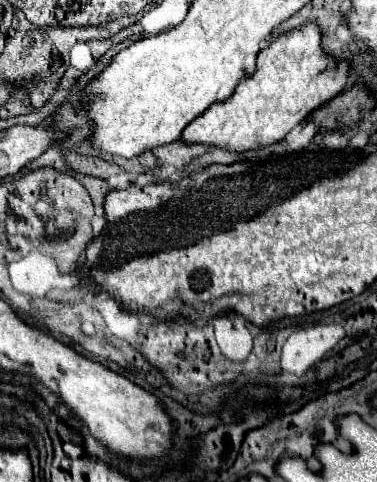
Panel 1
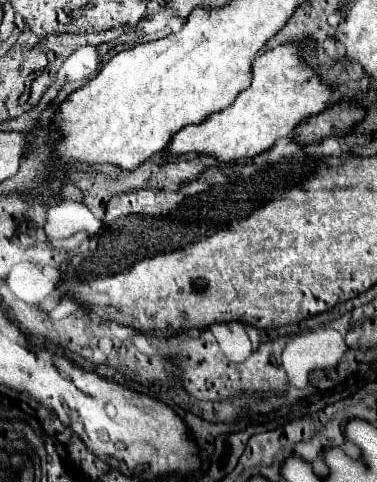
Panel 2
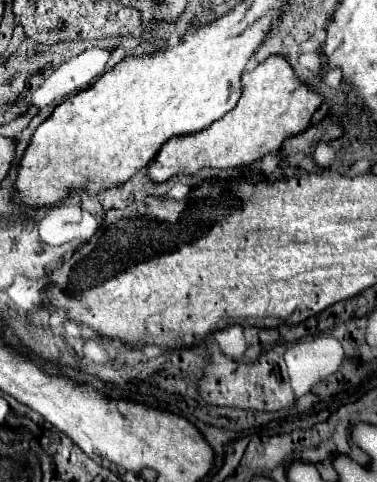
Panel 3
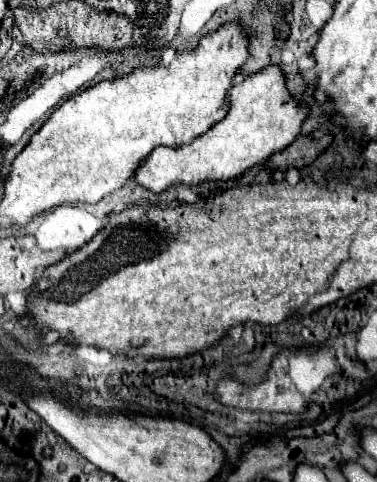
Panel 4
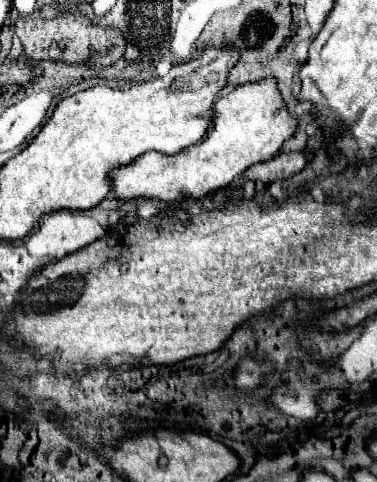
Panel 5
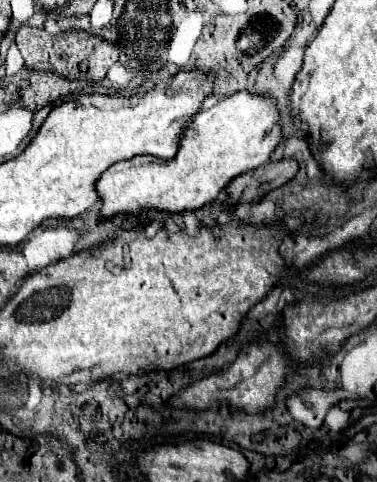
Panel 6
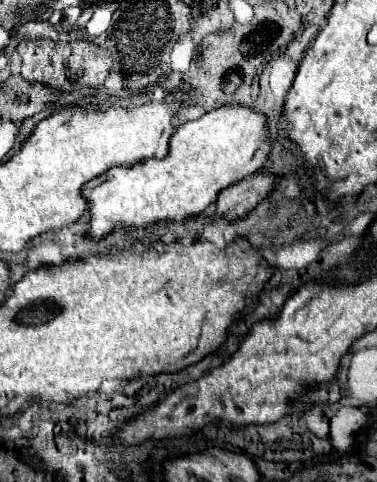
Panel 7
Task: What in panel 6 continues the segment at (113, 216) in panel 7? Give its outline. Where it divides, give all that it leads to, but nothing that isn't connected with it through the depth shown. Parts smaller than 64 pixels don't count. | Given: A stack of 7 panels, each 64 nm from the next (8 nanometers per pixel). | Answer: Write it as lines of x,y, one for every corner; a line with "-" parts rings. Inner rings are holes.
250,92
224,98
190,120
172,160
136,156
110,166
96,182
96,192
102,202
98,220
108,222
114,216
146,216
152,210
168,214
198,210
214,202
236,176
268,164
280,140
278,112
272,100

